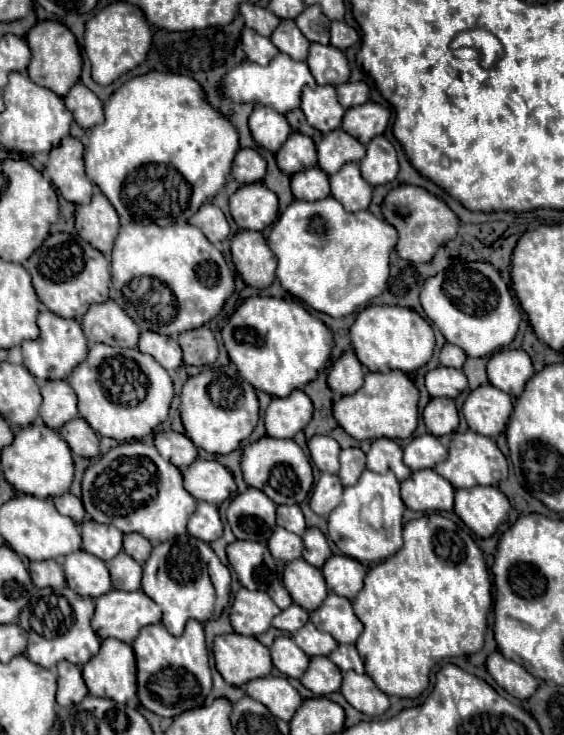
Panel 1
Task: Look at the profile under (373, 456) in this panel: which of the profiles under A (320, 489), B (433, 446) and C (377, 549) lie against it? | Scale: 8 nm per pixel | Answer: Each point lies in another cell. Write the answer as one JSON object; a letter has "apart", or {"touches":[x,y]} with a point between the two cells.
{"A":"apart","B":{"touches":[404,462]},"C":{"touches":[384,473]}}

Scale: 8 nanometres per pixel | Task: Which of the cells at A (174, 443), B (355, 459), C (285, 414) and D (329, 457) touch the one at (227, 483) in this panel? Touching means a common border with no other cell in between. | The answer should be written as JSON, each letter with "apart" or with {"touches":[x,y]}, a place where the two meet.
{"A":{"touches":[188,465]},"B":"apart","C":"apart","D":"apart"}

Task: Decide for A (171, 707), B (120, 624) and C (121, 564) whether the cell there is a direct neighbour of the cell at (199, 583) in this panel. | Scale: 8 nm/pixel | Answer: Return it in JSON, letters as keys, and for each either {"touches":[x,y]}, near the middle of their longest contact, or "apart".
{"A":{"touches":[183,629]},"B":{"touches":[153,601]},"C":{"touches":[141,576]}}

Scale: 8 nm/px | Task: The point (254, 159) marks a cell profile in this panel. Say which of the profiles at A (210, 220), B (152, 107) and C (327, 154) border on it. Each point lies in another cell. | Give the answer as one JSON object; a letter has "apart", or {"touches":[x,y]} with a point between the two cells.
{"A":"apart","B":{"touches":[231,162]},"C":"apart"}

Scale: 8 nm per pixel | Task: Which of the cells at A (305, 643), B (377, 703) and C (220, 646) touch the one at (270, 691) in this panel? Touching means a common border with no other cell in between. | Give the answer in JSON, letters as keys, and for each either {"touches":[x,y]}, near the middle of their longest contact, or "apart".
{"A":"apart","B":"apart","C":{"touches":[256,678]}}

